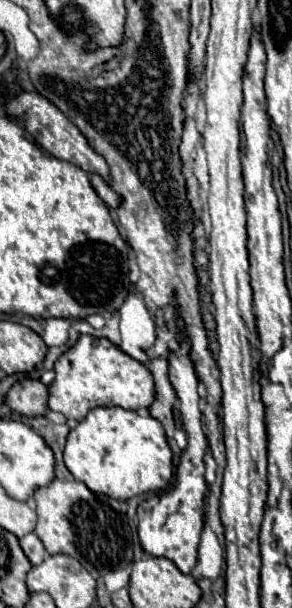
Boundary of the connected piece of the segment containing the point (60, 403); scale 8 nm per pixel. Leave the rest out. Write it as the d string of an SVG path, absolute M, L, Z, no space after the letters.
M81 336L77 344L55 362L55 374L55 382L49 386L49 408L73 420L83 420L87 412L97 406L139 410L149 408L155 400L153 374L107 338Z

